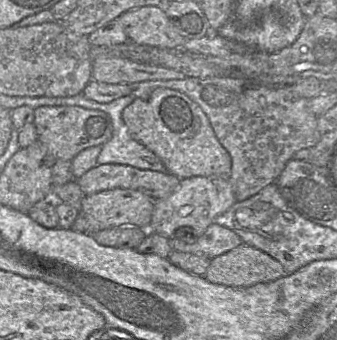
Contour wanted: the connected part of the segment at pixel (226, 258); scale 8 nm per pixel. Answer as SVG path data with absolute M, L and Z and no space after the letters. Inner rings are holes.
M242 243L210 261L204 277L213 284L250 287L285 277L283 266L268 254Z

